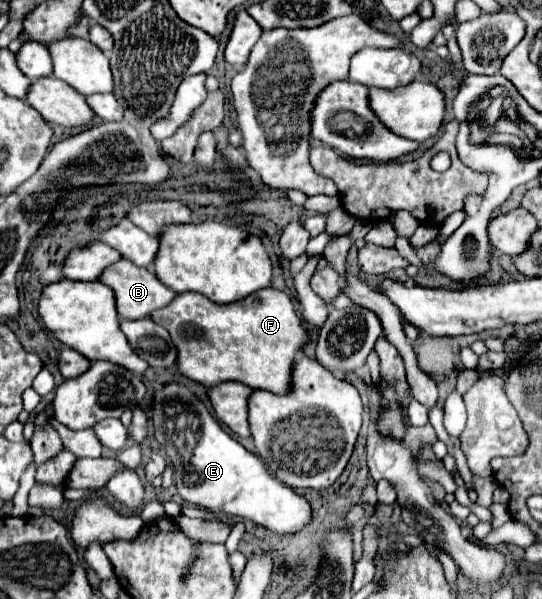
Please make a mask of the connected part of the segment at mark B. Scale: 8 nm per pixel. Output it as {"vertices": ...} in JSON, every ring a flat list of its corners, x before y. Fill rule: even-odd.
{"vertices":[[123,259,119,263,115,263,115,267,109,267,103,275,101,281,105,285,109,285,115,291,115,299,117,299,117,311,121,319,145,319,149,317,155,309,161,309,165,305,169,305,173,301,173,297,177,295,175,291,171,291,169,287,165,287,157,275,149,273,145,267,137,267,135,263]]}

